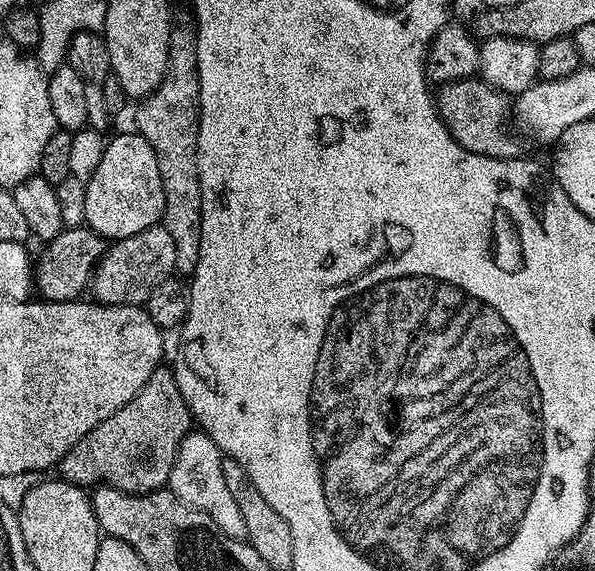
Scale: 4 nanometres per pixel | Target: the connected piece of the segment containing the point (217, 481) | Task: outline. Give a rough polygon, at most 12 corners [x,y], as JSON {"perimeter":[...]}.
{"perimeter":[[187,433],[168,489],[240,541],[246,524],[224,484],[222,450]]}

